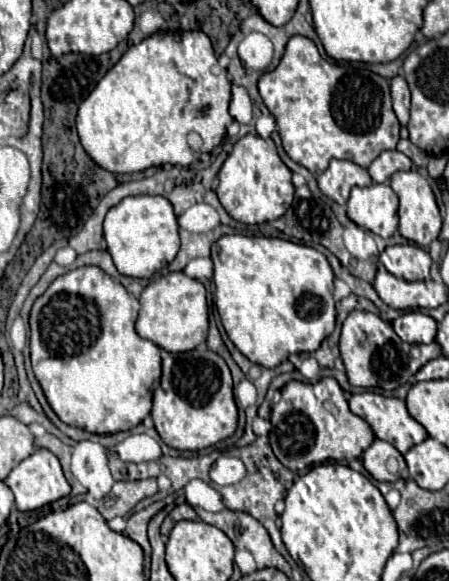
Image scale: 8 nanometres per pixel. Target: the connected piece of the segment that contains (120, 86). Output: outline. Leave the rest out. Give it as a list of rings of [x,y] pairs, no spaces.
[[[157,32],[145,38],[141,44],[131,46],[123,58],[105,74],[95,86],[93,94],[79,106],[77,132],[87,154],[109,172],[141,172],[151,166],[179,164],[189,166],[195,160],[195,152],[187,146],[187,134],[197,132],[203,138],[203,152],[211,152],[227,134],[227,126],[233,122],[229,114],[231,84],[227,72],[219,68],[213,46],[203,32]]]

